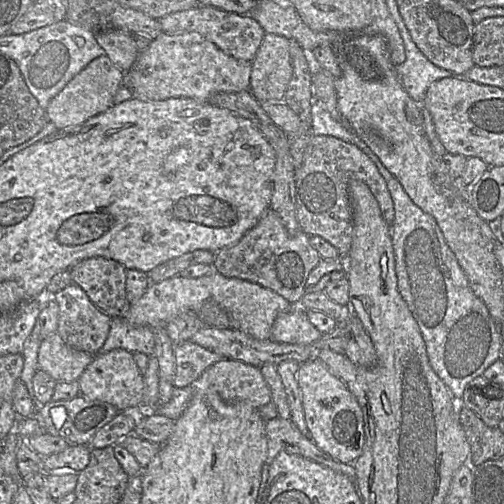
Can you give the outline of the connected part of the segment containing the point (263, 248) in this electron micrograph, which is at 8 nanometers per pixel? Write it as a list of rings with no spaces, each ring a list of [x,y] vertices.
[[[268,208],[258,223],[233,246],[225,247],[215,253],[213,270],[225,277],[239,278],[271,289],[293,305],[300,305],[306,292],[306,280],[311,270],[320,262],[321,257],[309,242],[309,235],[299,229],[294,235],[288,233],[279,215]]]

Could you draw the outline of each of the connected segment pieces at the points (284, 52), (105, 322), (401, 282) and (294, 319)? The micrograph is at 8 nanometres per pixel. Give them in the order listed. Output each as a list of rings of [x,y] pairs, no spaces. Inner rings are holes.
[[[265,34],[252,61],[250,92],[258,101],[283,102],[292,76],[289,40]]]
[[[71,283],[57,291],[52,298],[59,305],[57,333],[71,347],[92,355],[100,353],[109,334],[111,317],[98,309],[86,292],[77,284]]]
[[[312,99],[311,115],[311,135],[333,136],[357,146],[376,165],[384,178],[395,212],[391,226],[391,239],[395,255],[398,291],[419,327],[432,369],[459,402],[469,382],[482,376],[491,364],[501,358],[502,336],[499,323],[492,318],[484,302],[472,291],[465,273],[447,245],[435,219],[413,203],[400,182],[386,169],[379,158],[366,148],[365,143],[352,130],[347,130],[334,119],[321,100]]]
[[[293,307],[276,317],[270,340],[277,343],[311,345],[321,337],[322,333],[309,321],[306,311],[301,307]]]

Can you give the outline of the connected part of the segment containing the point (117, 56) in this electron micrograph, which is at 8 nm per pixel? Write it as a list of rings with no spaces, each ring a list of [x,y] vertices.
[[[112,30],[95,34],[97,43],[104,49],[105,55],[121,71],[130,70],[138,56],[138,50],[129,32]]]

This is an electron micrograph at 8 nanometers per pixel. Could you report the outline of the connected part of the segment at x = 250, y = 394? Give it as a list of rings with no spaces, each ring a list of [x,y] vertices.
[[[222,359],[202,372],[191,385],[210,385],[226,403],[246,402],[259,409],[271,400],[271,392],[258,367]]]

